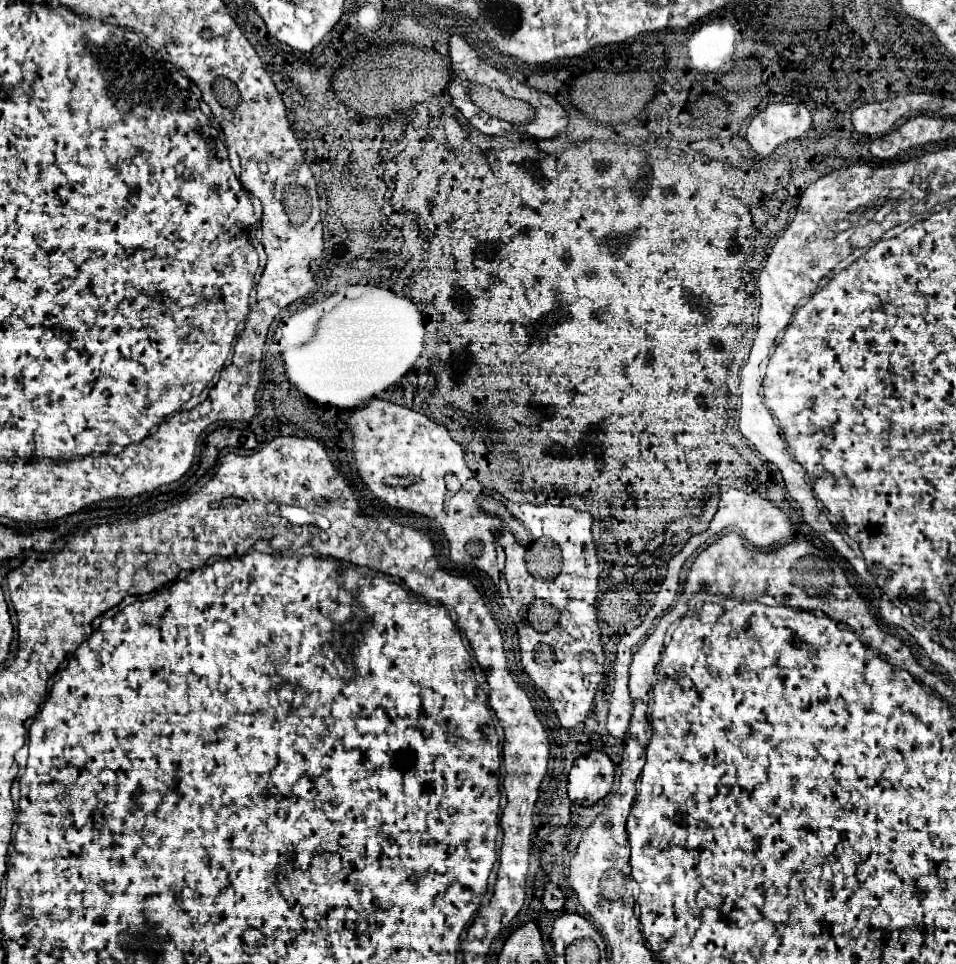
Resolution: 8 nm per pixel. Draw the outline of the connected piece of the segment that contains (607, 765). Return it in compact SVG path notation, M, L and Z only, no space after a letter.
M598 750L578 756L568 774L568 796L580 806L594 806L614 784L612 760Z

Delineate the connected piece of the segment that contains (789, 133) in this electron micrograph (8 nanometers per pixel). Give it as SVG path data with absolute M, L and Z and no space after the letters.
M772 104L766 110L762 110L748 126L746 140L750 146L760 146L768 142L782 142L800 138L804 132L812 128L812 114L808 108L800 104Z

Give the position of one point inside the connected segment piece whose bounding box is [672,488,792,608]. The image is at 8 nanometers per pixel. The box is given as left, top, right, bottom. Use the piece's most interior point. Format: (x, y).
(759, 520)

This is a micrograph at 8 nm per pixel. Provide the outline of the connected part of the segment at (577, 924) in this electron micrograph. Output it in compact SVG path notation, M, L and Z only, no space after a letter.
M562 914L552 926L552 942L574 942L580 938L600 940L600 934L580 914Z

